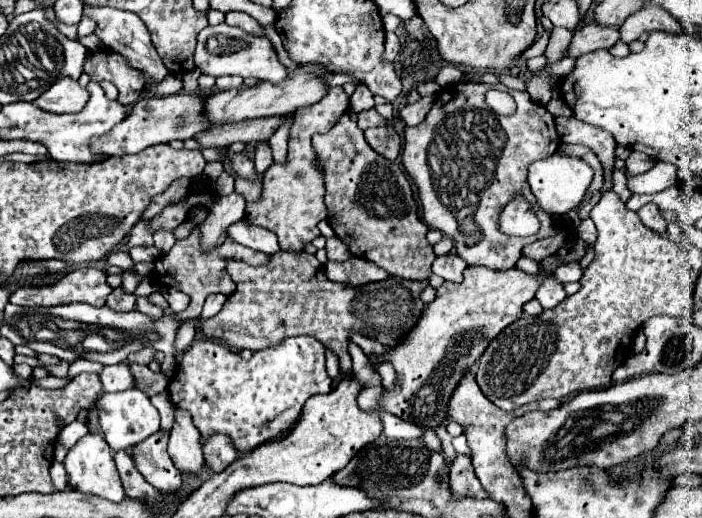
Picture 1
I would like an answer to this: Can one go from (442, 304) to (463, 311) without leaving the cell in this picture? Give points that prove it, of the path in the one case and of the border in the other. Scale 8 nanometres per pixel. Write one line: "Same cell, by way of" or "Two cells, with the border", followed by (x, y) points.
Same cell, by way of (452, 311)

